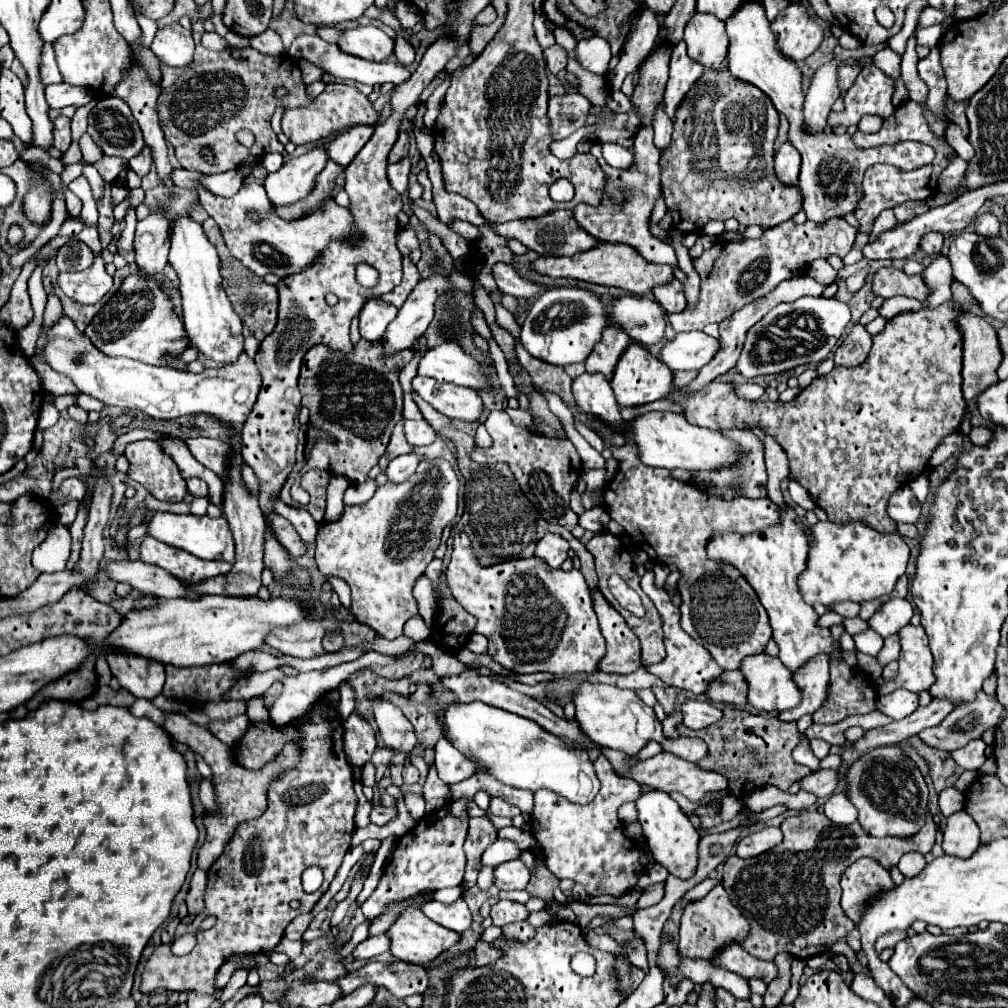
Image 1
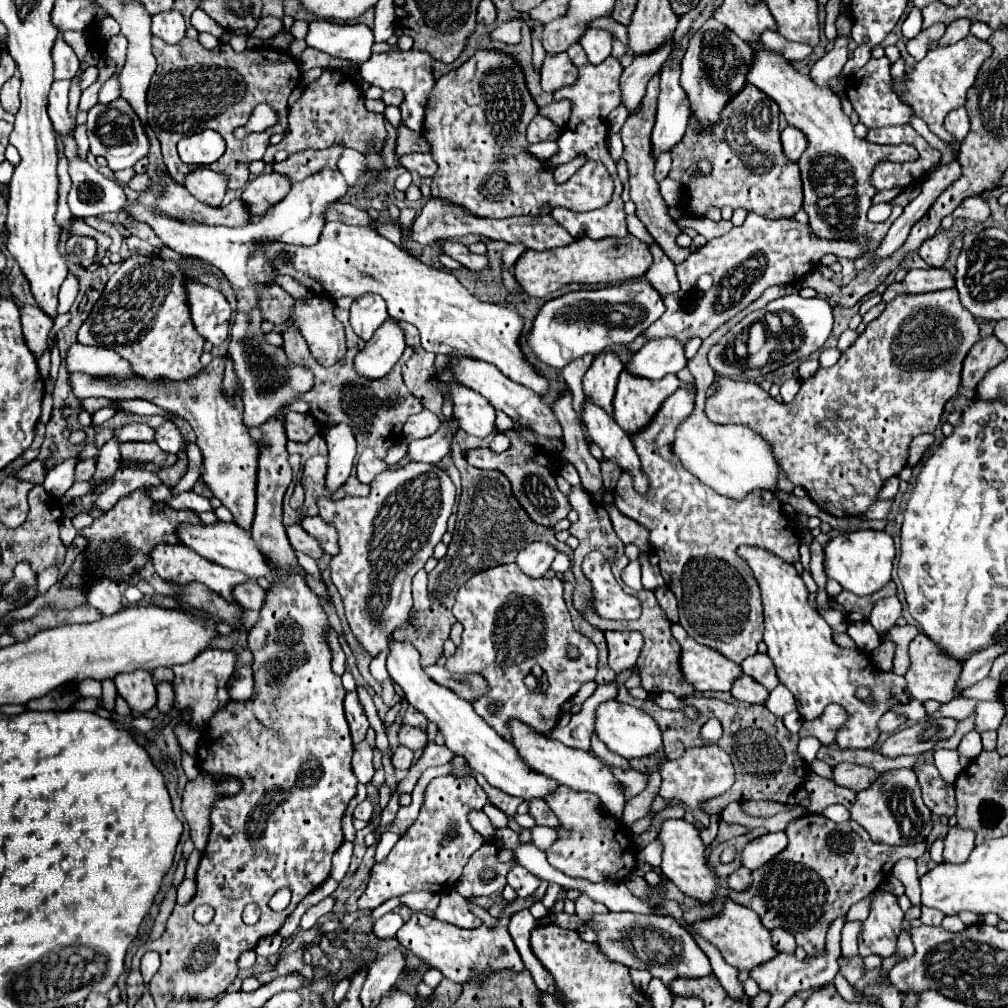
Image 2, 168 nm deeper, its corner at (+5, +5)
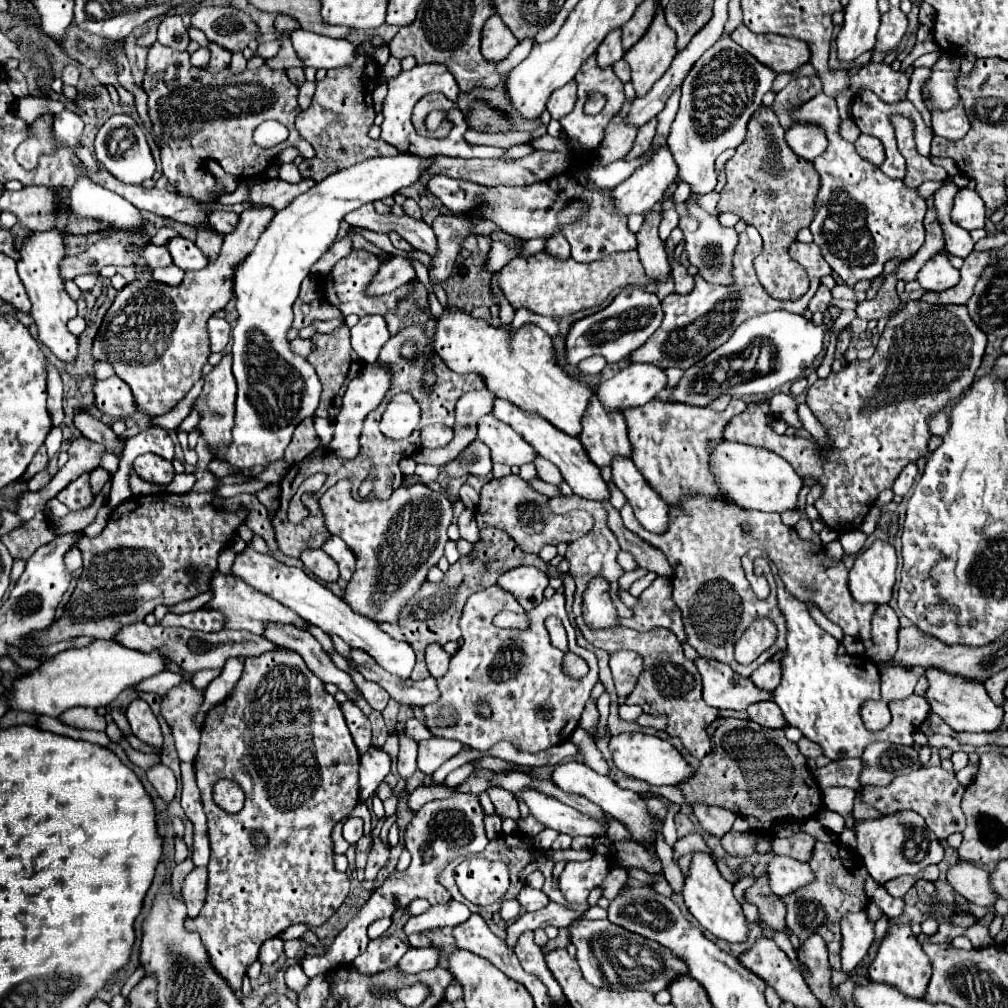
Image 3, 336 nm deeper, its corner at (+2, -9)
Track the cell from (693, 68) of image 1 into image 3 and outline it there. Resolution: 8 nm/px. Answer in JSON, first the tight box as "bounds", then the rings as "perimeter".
{"bounds":[612,147,676,215],"perimeter":[[[656,147],[648,161],[642,163],[626,181],[622,181],[612,197],[622,215],[644,213],[664,199],[664,191],[676,181],[676,161],[668,147]]]}

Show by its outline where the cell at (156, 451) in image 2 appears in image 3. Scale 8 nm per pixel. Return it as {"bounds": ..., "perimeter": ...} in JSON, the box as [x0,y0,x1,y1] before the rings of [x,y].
{"bounds":[134,453,174,485],"perimeter":[[[146,453],[134,459],[134,471],[150,483],[158,483],[158,485],[168,485],[174,479],[174,467],[170,461],[160,459],[158,455]]]}

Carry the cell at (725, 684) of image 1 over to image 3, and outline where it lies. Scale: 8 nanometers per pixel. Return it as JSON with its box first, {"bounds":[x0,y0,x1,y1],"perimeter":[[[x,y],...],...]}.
{"bounds":[746,701,786,727],"perimeter":[[[772,701],[752,703],[752,707],[748,707],[746,711],[748,711],[750,719],[762,727],[784,727],[786,725],[786,719],[784,719],[780,707]]]}

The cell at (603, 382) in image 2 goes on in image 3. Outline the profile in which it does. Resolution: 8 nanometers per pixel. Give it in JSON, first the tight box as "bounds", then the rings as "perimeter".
{"bounds":[580,393,630,467],"perimeter":[[[596,393],[588,403],[588,411],[584,413],[584,427],[580,441],[588,451],[592,463],[598,467],[610,465],[612,457],[626,455],[630,457],[630,441],[626,435],[626,421],[622,411],[604,411]]]}

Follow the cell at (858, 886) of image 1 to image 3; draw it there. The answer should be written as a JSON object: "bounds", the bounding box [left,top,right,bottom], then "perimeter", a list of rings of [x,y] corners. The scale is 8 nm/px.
{"bounds":[868,923,932,997],"perimeter":[[[890,923],[888,925],[888,933],[884,937],[884,941],[880,943],[878,955],[876,959],[870,963],[868,967],[868,977],[872,981],[880,981],[880,983],[888,983],[892,987],[896,987],[898,991],[902,991],[904,995],[910,997],[922,997],[926,991],[926,985],[930,981],[930,973],[932,973],[932,965],[928,955],[922,951],[920,943],[916,941],[916,937],[912,935],[910,925],[902,925],[902,923]]]}

